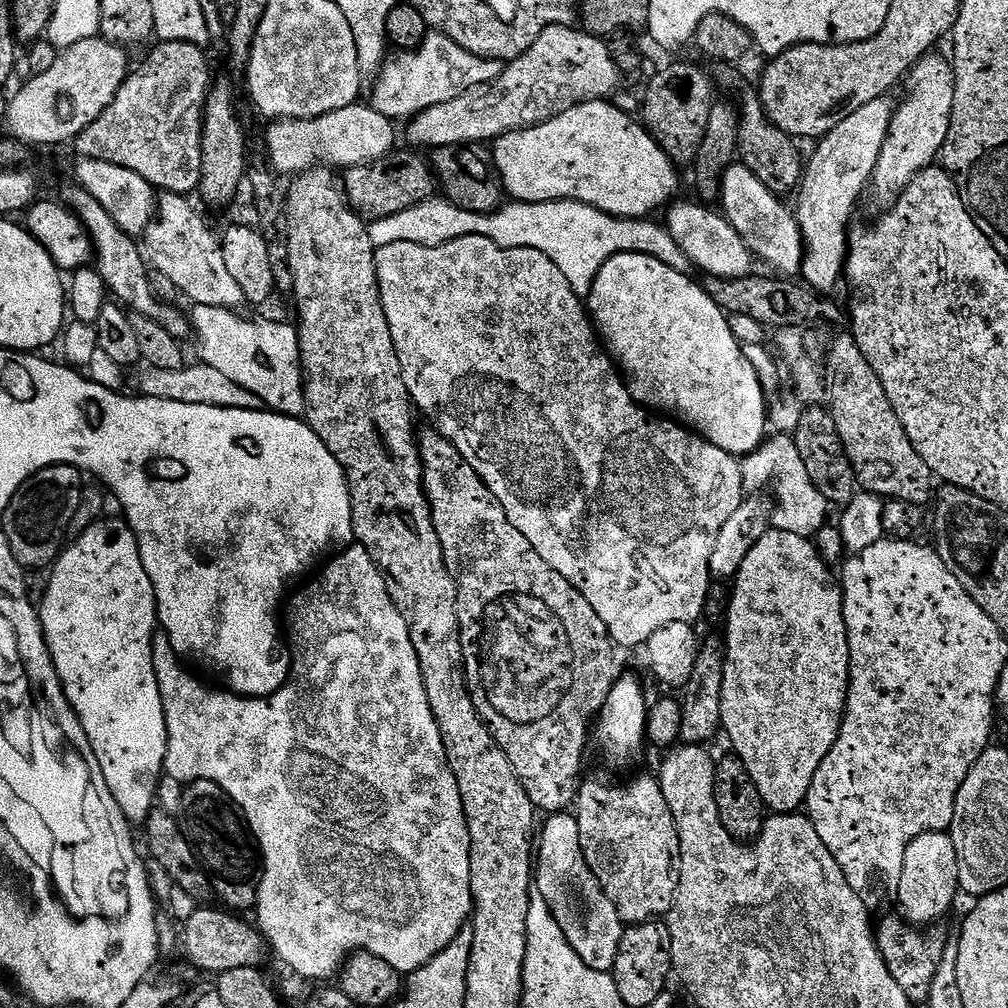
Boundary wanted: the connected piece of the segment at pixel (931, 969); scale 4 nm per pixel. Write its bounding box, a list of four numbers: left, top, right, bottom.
[875,915,946,1006]

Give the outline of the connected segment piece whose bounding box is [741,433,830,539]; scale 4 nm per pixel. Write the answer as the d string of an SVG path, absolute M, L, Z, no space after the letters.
M788 433L778 434L774 437L772 435L767 437L755 451L750 455L741 459L741 470L743 474L743 486L745 491L750 494L758 494L760 491L774 476L778 482L778 492L780 494L780 506L781 508L773 511L773 527L779 532L786 532L792 534L798 534L800 537L806 537L811 539L815 537L819 529L824 527L828 518L826 514L830 511L830 505L825 496L814 486L812 480L810 480L810 474L807 473L806 466L803 465L802 454L798 451L798 446L795 439Z

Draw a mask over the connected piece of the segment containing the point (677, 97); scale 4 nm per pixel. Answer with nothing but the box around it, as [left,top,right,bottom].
[642,64,714,166]

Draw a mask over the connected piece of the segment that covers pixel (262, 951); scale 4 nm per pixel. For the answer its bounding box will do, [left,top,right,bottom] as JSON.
[182,906,270,974]

